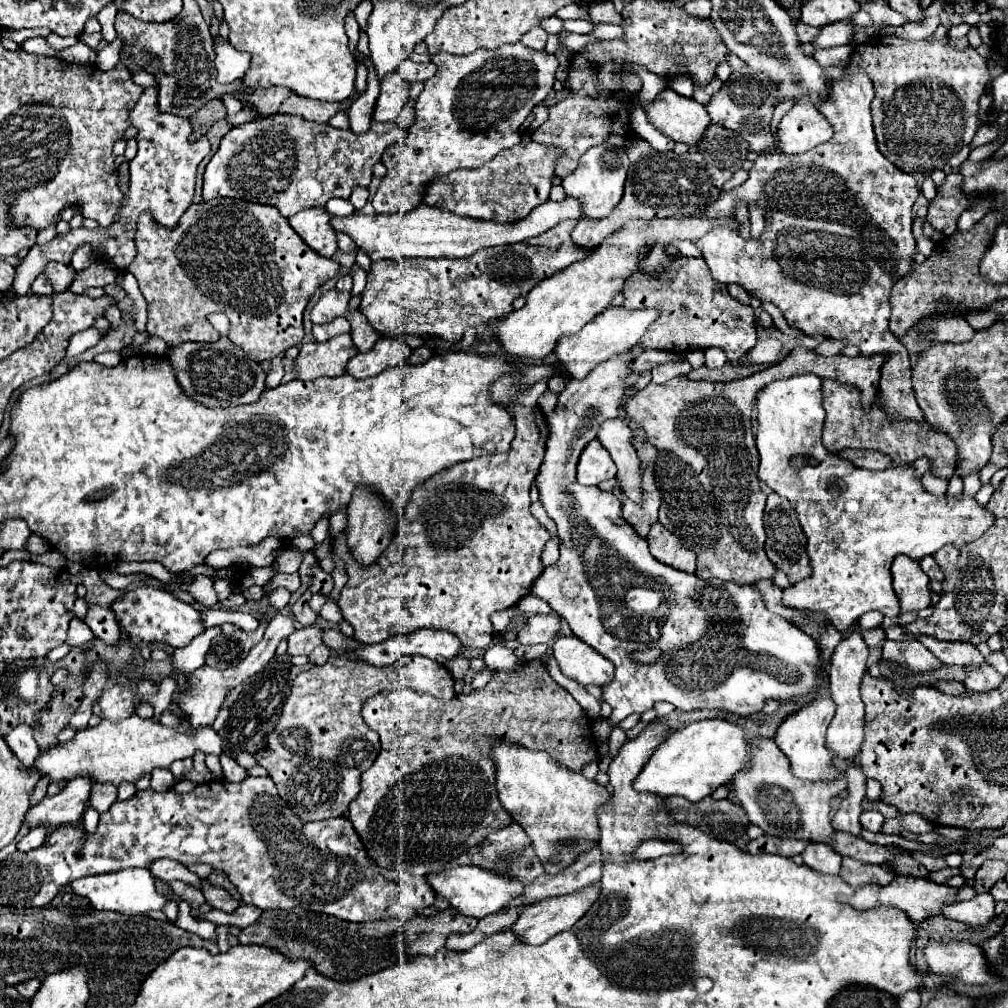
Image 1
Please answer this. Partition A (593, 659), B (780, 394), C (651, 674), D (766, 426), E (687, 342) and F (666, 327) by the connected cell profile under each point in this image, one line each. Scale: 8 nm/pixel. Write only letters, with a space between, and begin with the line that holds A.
A
B D
C
E F

